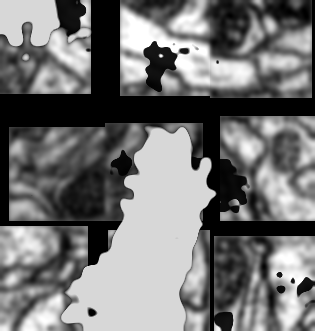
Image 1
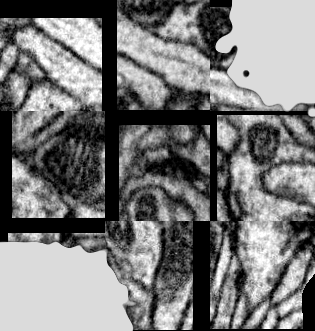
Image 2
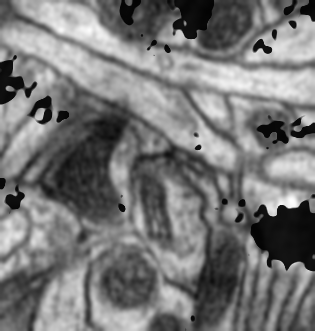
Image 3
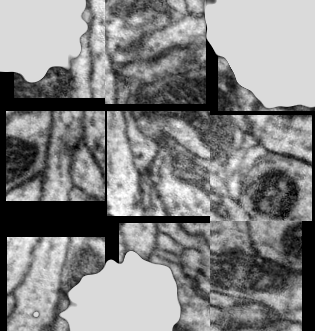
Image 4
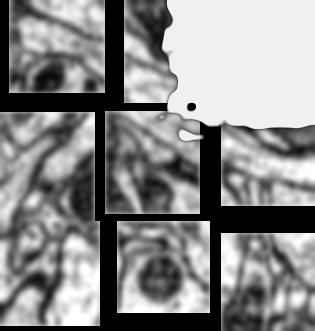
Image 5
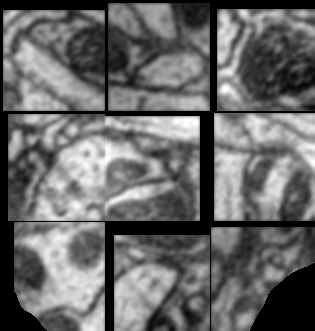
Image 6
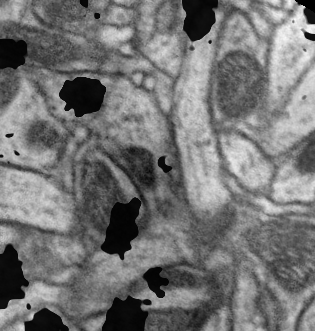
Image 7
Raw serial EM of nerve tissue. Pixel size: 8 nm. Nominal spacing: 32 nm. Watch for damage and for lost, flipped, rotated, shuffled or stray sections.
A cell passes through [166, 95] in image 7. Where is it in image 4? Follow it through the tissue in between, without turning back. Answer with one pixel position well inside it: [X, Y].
[245, 277]

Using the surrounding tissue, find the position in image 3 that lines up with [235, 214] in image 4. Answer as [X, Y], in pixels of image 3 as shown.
[162, 252]

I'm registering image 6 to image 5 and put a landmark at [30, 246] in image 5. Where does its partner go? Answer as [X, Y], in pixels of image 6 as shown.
[192, 314]

